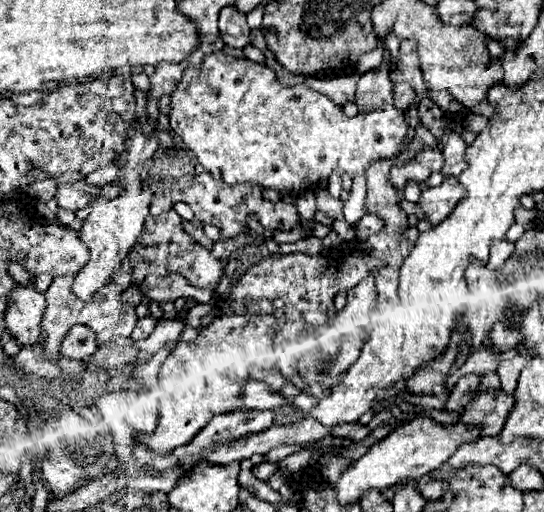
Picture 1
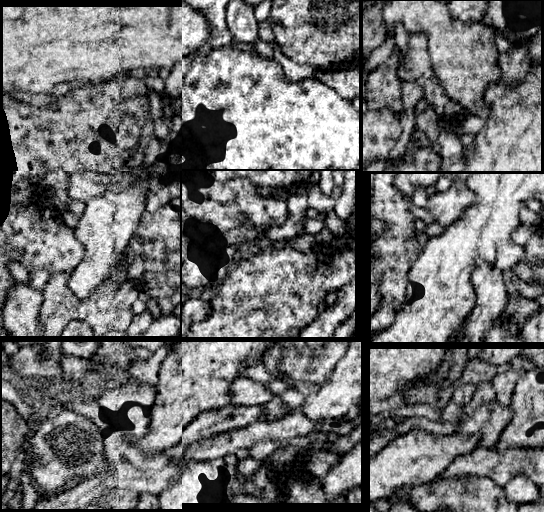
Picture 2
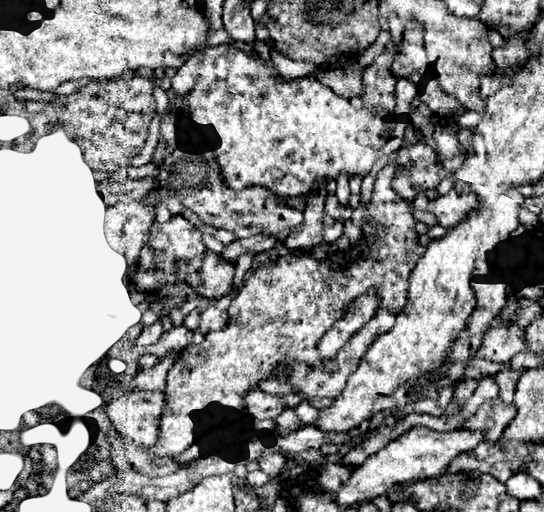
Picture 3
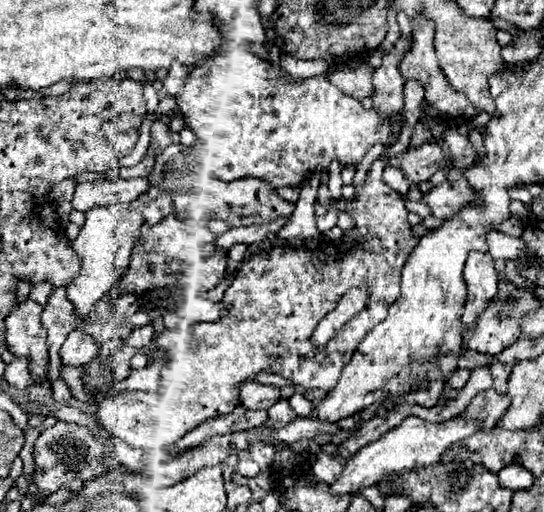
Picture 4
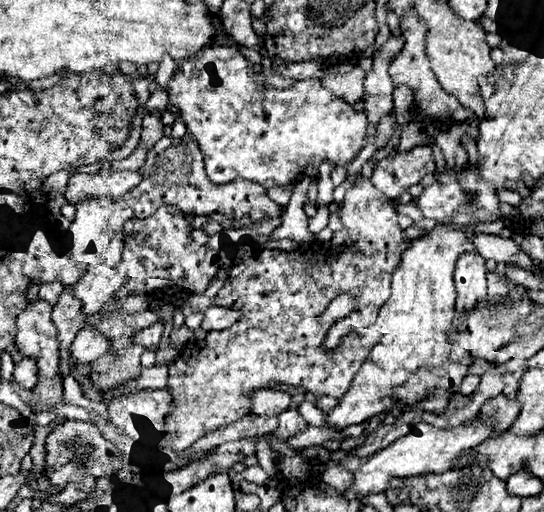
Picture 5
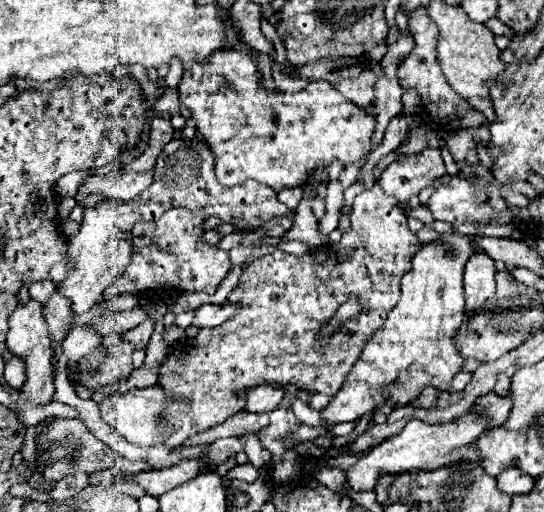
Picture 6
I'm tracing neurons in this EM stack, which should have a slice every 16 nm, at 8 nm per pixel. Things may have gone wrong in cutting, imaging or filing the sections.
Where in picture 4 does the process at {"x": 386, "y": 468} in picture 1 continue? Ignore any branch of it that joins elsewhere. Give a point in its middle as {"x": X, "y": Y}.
{"x": 417, "y": 444}

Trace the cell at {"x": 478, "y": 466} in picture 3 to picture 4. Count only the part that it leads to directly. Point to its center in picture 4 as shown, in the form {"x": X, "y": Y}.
{"x": 536, "y": 450}

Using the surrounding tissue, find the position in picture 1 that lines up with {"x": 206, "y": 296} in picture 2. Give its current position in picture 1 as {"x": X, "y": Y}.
{"x": 215, "y": 299}

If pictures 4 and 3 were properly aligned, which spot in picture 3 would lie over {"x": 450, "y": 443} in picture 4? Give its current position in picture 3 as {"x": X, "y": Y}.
{"x": 457, "y": 452}

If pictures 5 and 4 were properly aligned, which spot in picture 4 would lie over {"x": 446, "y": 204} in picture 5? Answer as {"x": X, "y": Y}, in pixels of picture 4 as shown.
{"x": 456, "y": 201}

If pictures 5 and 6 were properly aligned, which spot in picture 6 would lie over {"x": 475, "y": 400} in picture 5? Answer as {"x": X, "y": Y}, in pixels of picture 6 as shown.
{"x": 466, "y": 398}

